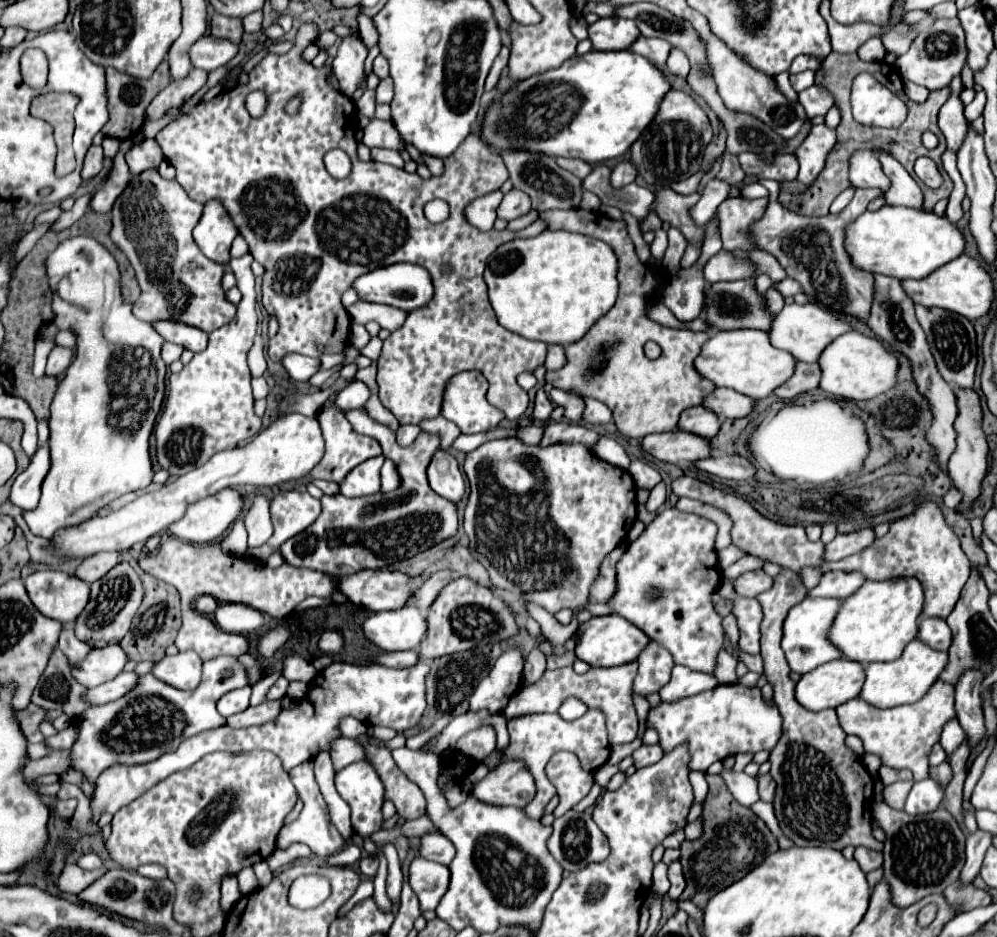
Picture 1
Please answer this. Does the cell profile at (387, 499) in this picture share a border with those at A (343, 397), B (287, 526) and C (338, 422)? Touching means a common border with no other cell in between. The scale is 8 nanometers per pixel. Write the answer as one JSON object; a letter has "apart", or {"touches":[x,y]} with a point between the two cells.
{"A":{"touches":[354,408]},"B":{"touches":[307,527]},"C":{"touches":[363,434]}}

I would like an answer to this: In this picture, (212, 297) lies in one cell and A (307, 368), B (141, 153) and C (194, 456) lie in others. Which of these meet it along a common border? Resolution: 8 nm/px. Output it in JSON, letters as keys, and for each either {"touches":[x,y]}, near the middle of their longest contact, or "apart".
{"A":"apart","B":{"touches":[143,171]},"C":{"touches":[228,322]}}

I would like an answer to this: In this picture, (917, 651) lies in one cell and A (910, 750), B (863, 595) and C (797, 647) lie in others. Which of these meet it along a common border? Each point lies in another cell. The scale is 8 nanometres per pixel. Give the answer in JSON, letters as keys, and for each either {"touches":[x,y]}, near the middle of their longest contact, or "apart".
{"A":{"touches":[900,704]},"B":{"touches":[892,660]},"C":"apart"}

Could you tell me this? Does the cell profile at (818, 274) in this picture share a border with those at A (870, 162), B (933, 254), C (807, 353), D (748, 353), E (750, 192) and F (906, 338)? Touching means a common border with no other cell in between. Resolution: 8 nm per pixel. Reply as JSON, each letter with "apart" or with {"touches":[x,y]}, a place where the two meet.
{"A":{"touches":[871,187]},"B":{"touches":[847,249]},"C":{"touches":[827,306]},"D":"apart","E":{"touches":[764,187]},"F":{"touches":[871,298]}}

